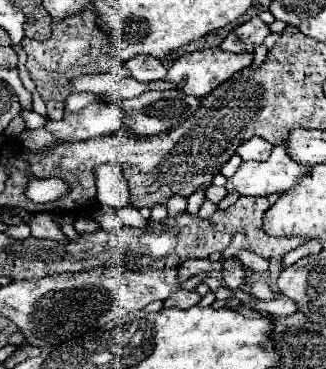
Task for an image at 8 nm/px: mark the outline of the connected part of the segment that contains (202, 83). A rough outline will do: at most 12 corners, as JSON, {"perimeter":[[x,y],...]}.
{"perimeter":[[220,48],[180,56],[168,82],[186,84],[184,94],[204,98],[252,54]]}

